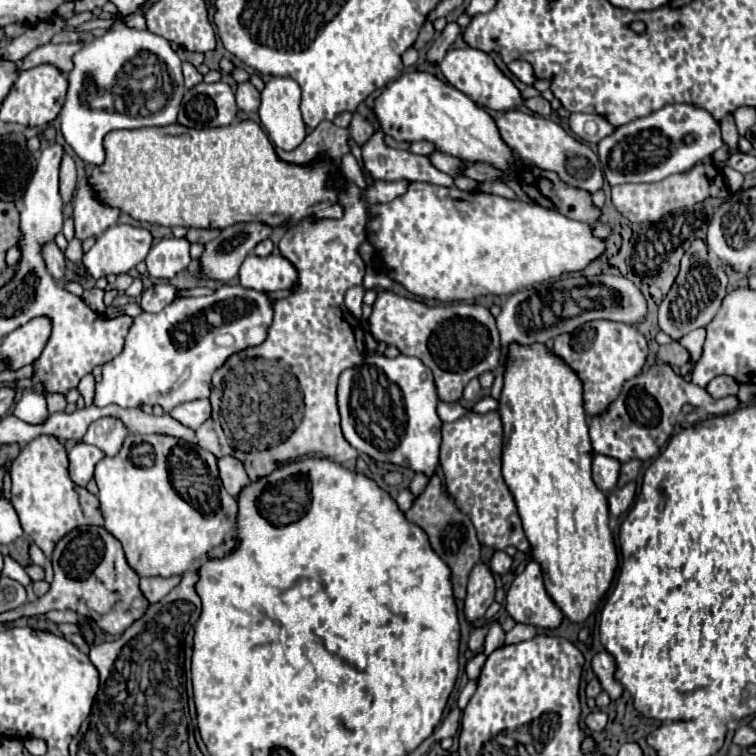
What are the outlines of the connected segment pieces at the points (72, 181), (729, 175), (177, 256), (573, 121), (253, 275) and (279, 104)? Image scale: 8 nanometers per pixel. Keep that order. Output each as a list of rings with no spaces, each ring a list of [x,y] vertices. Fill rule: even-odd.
[[[64,155],[62,167],[60,167],[60,197],[62,197],[64,205],[68,205],[72,201],[76,183],[78,183],[76,163],[74,163],[74,159],[70,155]]]
[[[724,167],[724,171],[722,171],[726,184],[728,185],[728,189],[732,193],[736,193],[740,187],[742,187],[742,181],[744,181],[744,177],[738,173],[738,171],[734,171],[734,169],[730,169],[730,167]]]
[[[170,237],[160,239],[152,245],[152,249],[146,255],[146,267],[150,277],[170,279],[182,269],[186,269],[190,263],[190,243],[182,237]]]
[[[572,113],[568,125],[586,143],[598,143],[616,129],[610,121],[606,121],[606,117],[598,117],[596,113]]]
[[[248,255],[240,267],[240,283],[256,291],[290,289],[298,281],[298,271],[282,255]]]
[[[272,77],[262,91],[260,121],[274,143],[284,151],[294,151],[306,137],[300,113],[300,87],[286,77]]]

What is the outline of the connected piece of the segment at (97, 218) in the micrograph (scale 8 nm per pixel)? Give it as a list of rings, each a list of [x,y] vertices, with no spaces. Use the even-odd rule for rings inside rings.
[[[84,183],[74,197],[74,233],[76,239],[84,241],[88,237],[102,235],[108,227],[116,225],[120,211],[108,205],[102,205],[88,183]]]

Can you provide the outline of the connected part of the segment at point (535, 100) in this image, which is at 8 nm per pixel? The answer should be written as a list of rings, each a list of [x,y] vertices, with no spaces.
[[[464,47],[464,49],[450,49],[444,59],[440,61],[440,71],[442,75],[446,77],[446,81],[456,87],[458,91],[466,93],[472,101],[476,101],[478,105],[486,107],[486,109],[494,109],[494,111],[508,111],[508,109],[514,109],[518,105],[526,105],[530,111],[542,115],[542,117],[548,117],[550,115],[550,103],[538,95],[538,97],[532,97],[532,99],[522,99],[518,87],[496,67],[494,59],[484,53],[484,51],[478,51],[478,49],[472,49],[472,47]]]

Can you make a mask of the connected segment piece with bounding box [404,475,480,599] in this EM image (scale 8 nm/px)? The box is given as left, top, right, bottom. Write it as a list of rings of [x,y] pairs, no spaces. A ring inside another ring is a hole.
[[[438,475],[430,477],[426,489],[416,497],[414,505],[404,515],[406,515],[408,521],[416,523],[418,527],[422,527],[426,531],[432,549],[450,567],[450,573],[452,573],[450,581],[452,581],[454,597],[464,599],[466,597],[468,575],[470,575],[472,567],[480,561],[480,541],[476,537],[476,529],[474,529],[472,521],[464,513],[460,513],[458,507],[454,505],[454,499],[448,493],[442,491]]]

